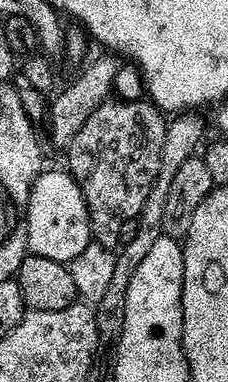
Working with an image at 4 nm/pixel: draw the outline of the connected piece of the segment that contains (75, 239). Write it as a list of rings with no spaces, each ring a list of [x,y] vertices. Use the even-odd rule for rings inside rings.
[[[63,169],[51,179],[51,199],[32,197],[27,203],[26,220],[27,250],[32,255],[49,257],[69,265],[93,242],[85,197],[75,178]]]

